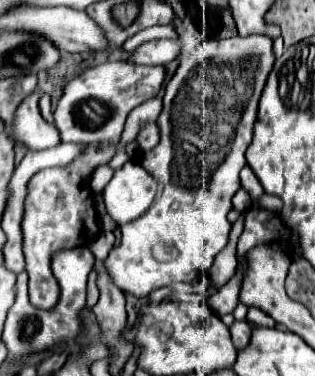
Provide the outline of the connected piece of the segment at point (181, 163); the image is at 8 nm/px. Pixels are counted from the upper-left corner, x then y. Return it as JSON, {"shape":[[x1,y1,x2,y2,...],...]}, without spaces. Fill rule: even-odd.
{"shape":[[255,34,255,36,233,36,229,40,219,40,219,46,217,46,217,52,215,52,215,60,203,64,205,58,201,60,199,56,193,56,193,54,181,54,179,56,179,68,175,70,175,76,167,82,165,86,165,96,163,96,163,112,157,120,157,126,159,126,159,134,161,134,161,140,159,144,151,150,151,152,143,152,139,164,151,172,151,176,155,176,155,180,161,182,163,190,159,194,159,198,155,200,155,204,151,204,151,208,139,218,139,220,133,220,131,224,125,224,121,226,121,244,115,246,105,264,107,264,107,270,111,272,113,276,113,282,123,290,123,292,129,292,133,296,139,296,139,298,145,298,151,290,155,288,163,288,163,286,169,286,173,282,195,282,203,272,209,272,211,264,213,264,213,258,229,244,229,234,231,234,231,222,227,220,227,212,231,210,231,198,235,196,235,192,241,188,239,184,239,172,241,168,247,164,245,162,245,150,247,146,251,144,253,140,253,126,255,126,255,120,257,120,257,106,259,106,259,96,263,94,263,88,267,84,267,76,275,64,275,52,273,52,273,40,265,34],[189,86,209,86,209,88,203,88,199,94,193,94,193,88,189,90]]}

